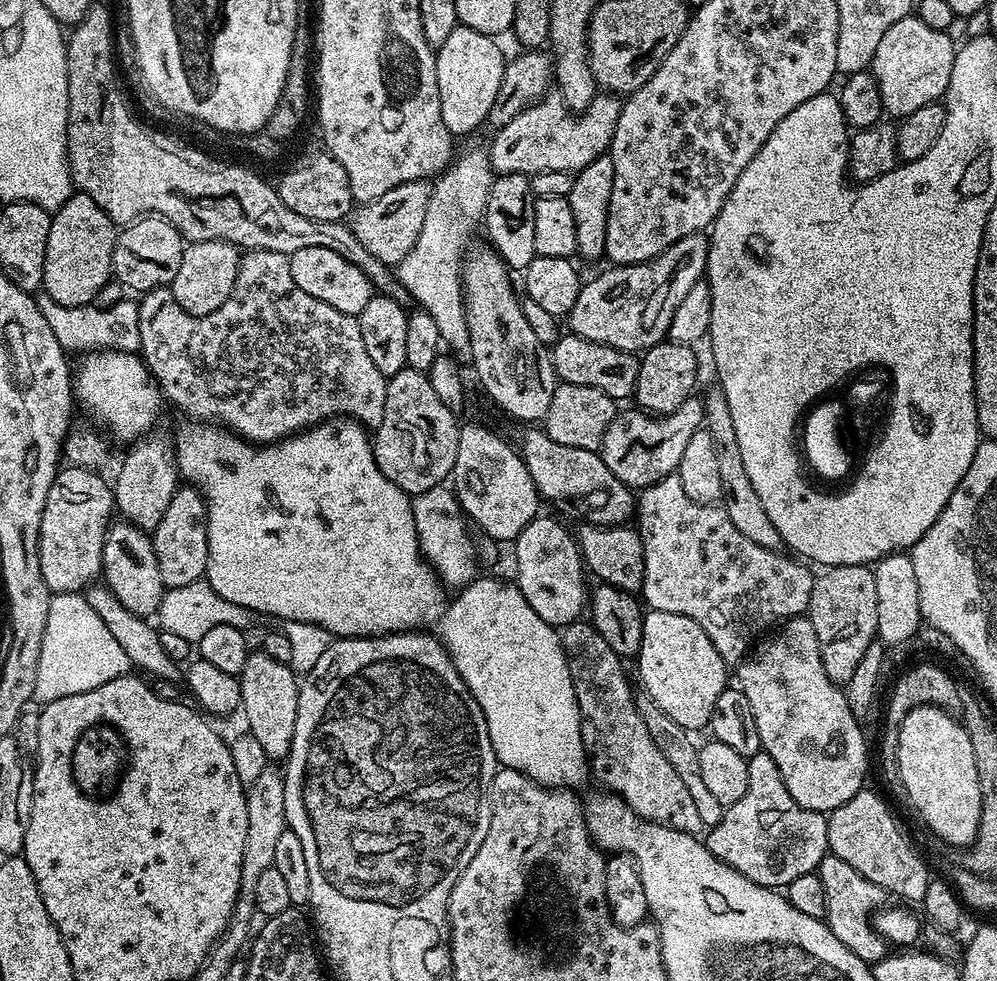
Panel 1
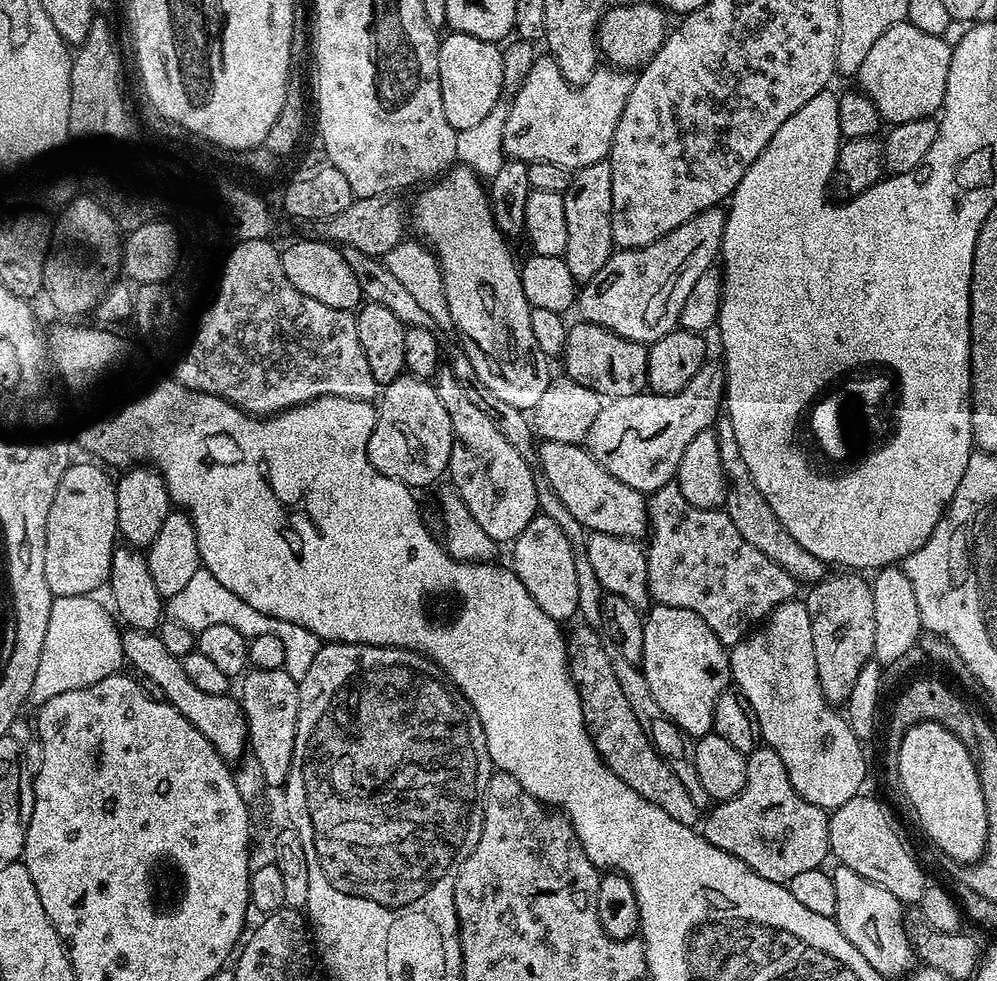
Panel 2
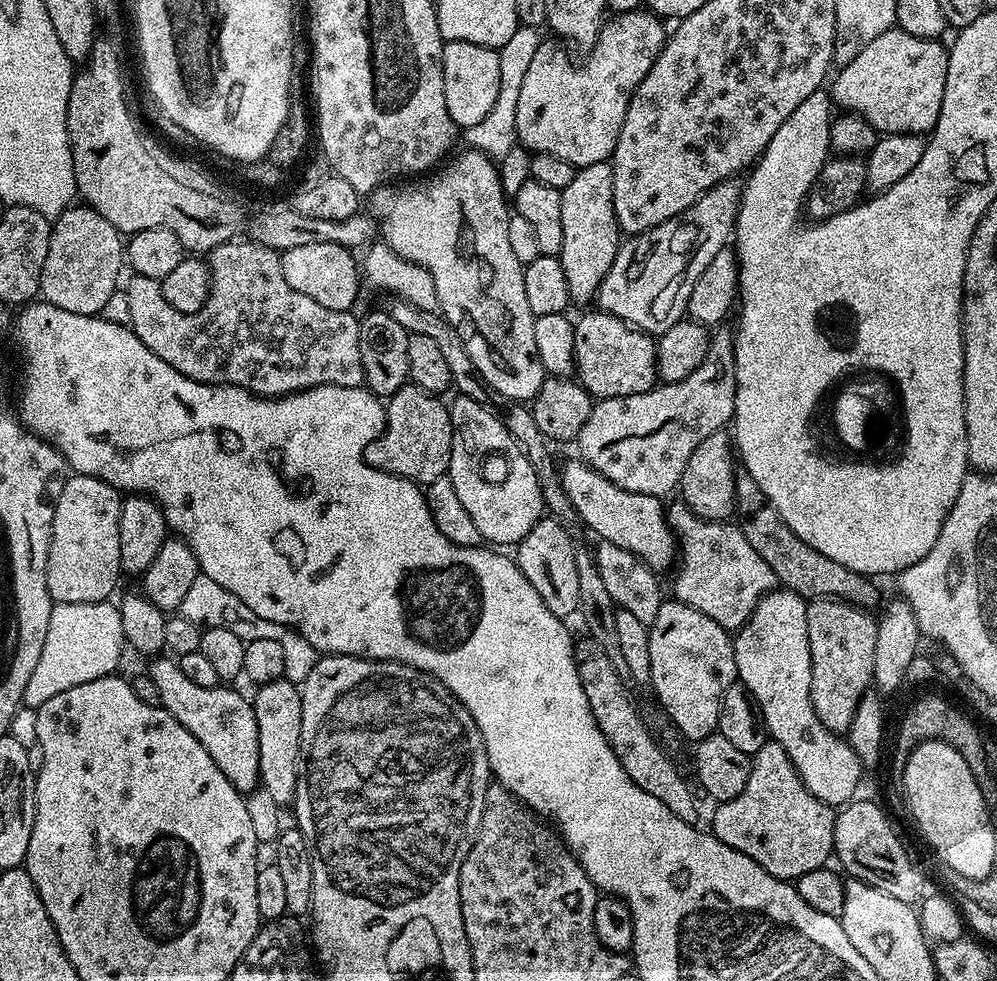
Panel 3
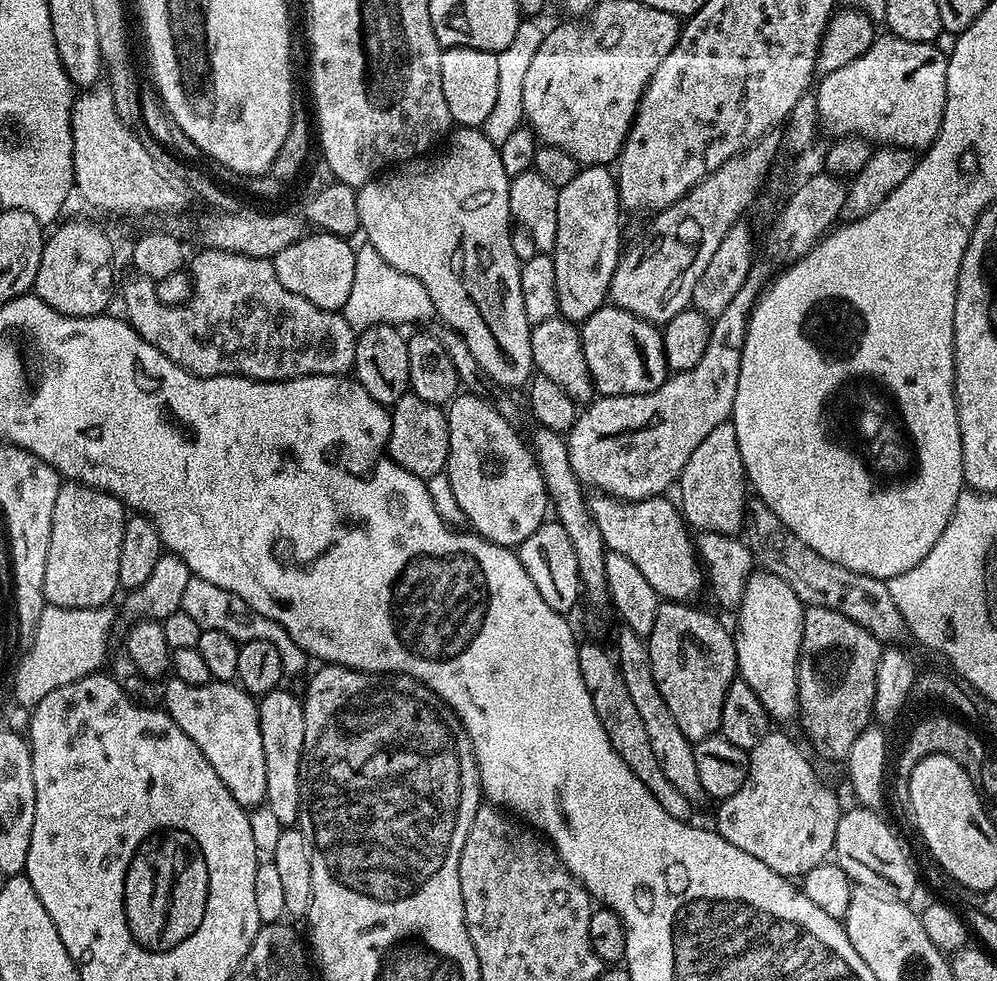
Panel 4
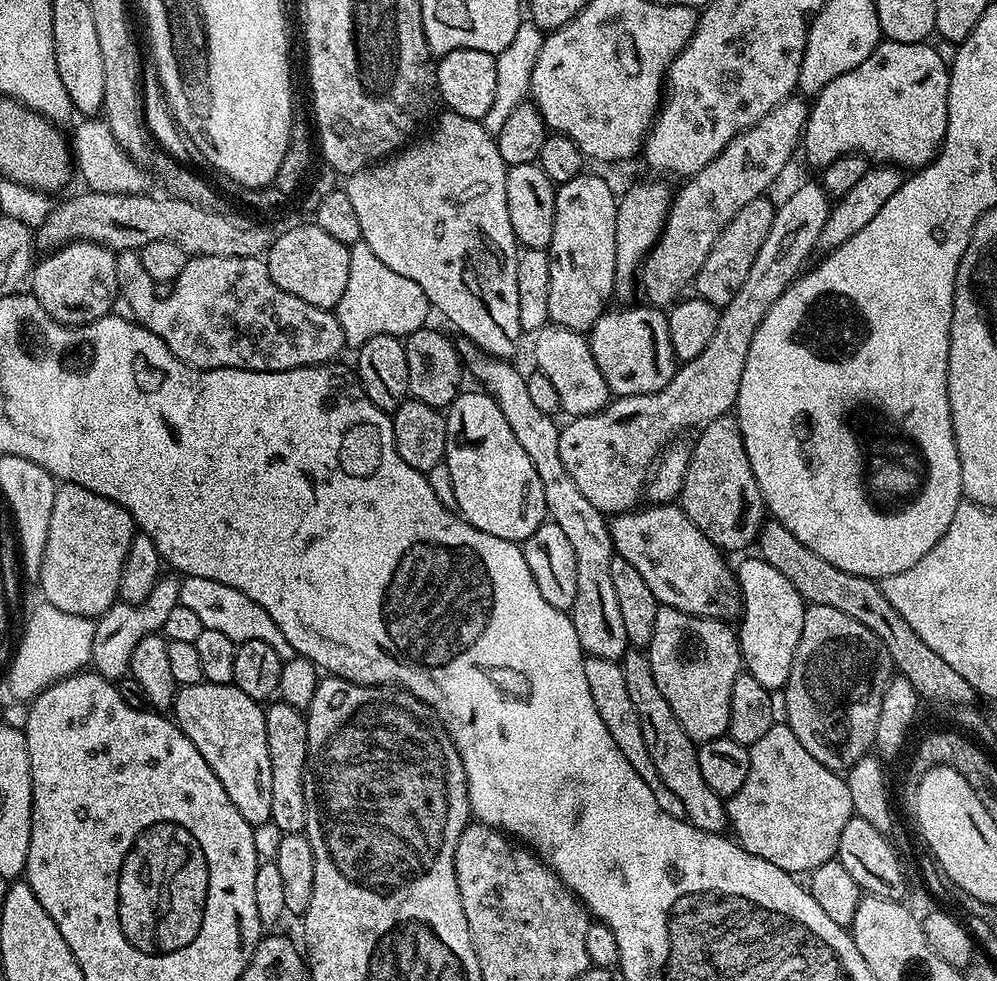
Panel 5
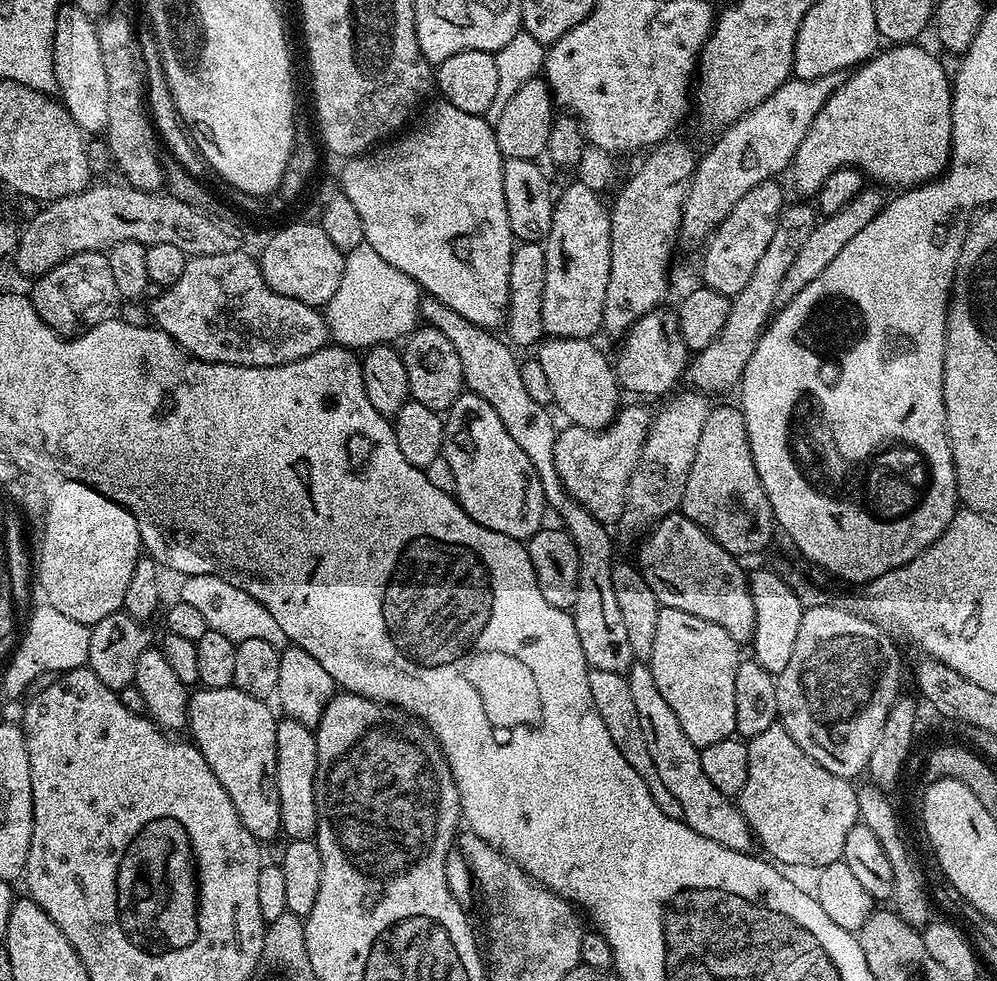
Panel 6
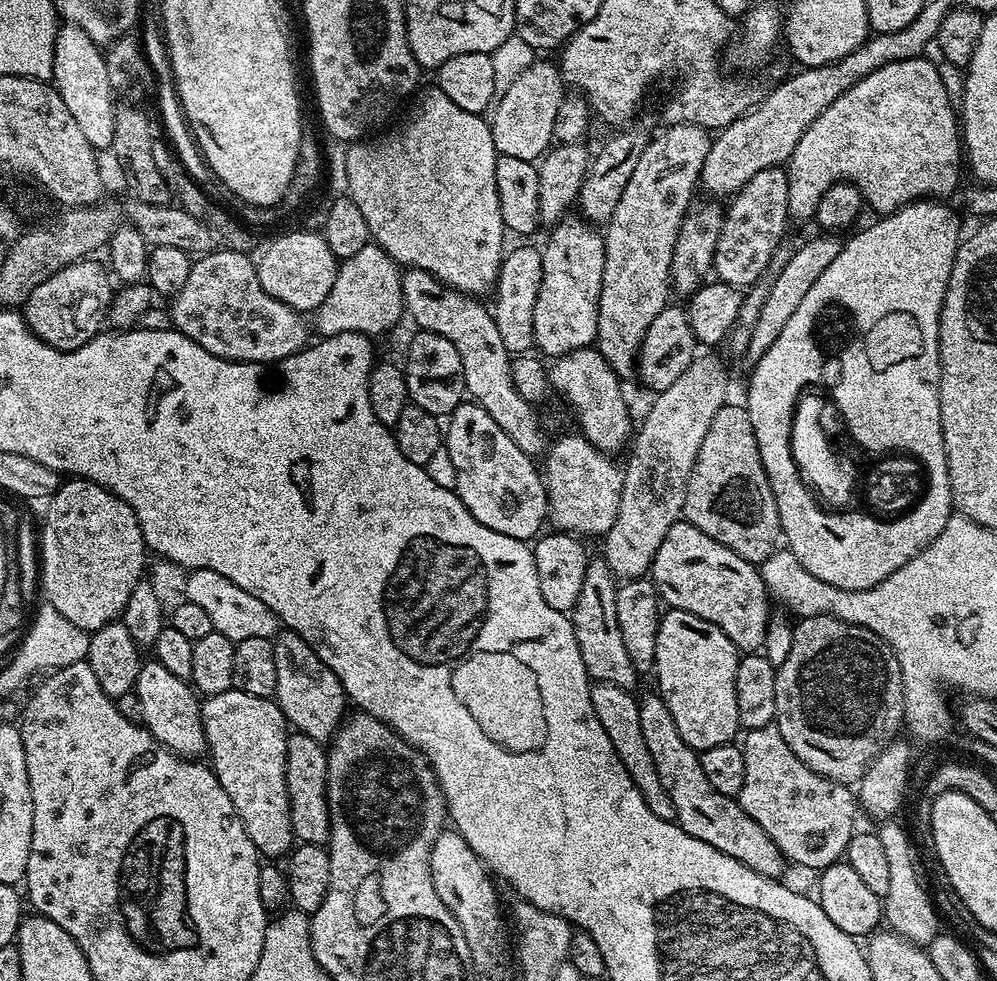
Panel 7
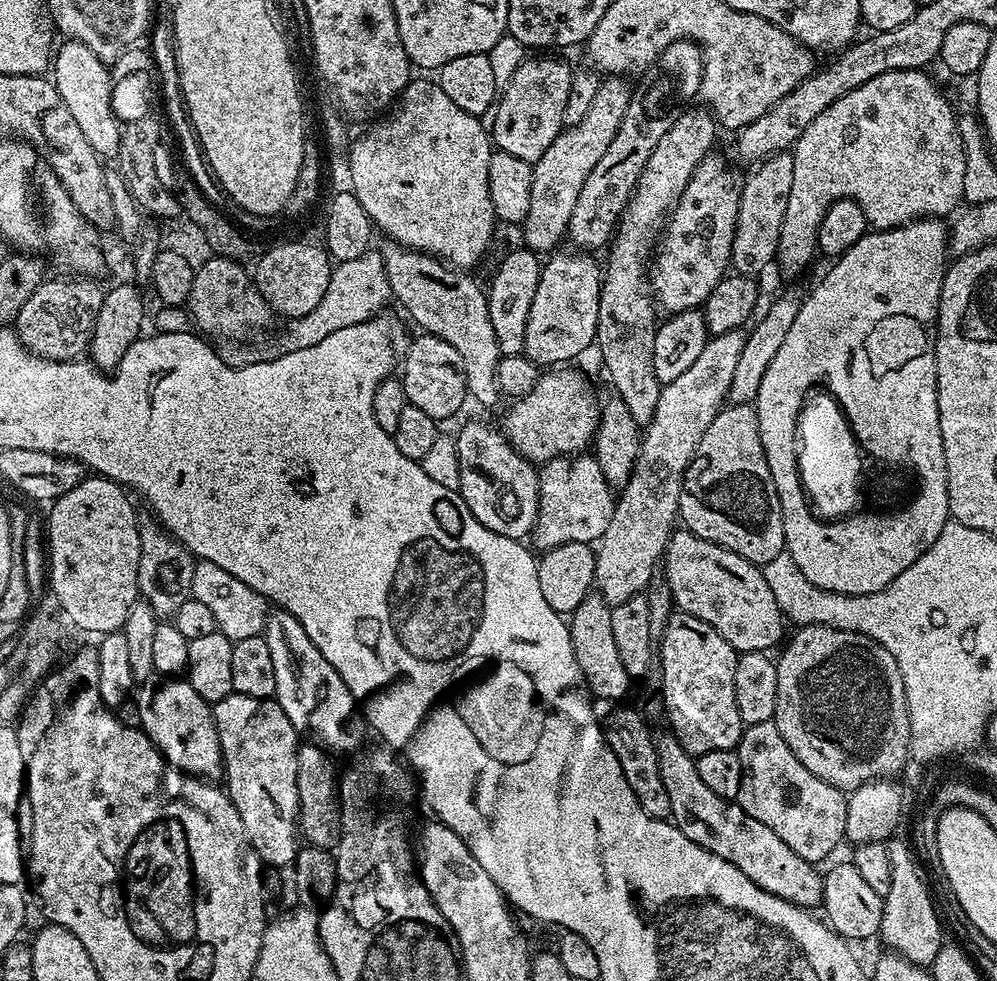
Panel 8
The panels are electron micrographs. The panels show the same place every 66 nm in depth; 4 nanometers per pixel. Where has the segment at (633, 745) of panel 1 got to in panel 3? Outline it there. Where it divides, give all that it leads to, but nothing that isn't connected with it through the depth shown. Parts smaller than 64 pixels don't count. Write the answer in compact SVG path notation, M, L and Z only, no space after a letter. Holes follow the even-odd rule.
M587 638L575 641L572 653L578 670L578 682L582 682L582 690L586 694L586 702L590 702L590 710L594 714L594 722L598 722L598 730L606 738L610 750L622 762L622 770L630 774L630 778L646 794L654 794L670 814L692 822L696 816L696 800L692 797L692 788L680 777L678 769L672 765L673 757L653 738L649 725L644 724L632 696L628 693L629 685L610 666L610 658L606 658L606 650L598 646L598 642Z

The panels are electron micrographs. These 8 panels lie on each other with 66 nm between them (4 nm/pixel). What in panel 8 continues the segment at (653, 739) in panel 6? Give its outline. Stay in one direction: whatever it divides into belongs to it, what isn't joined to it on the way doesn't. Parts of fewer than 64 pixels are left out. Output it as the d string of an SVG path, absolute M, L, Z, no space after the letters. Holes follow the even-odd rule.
M664 730L661 736L659 733L655 741L662 783L666 786L666 794L670 794L671 823L682 830L690 842L698 842L698 846L738 866L738 870L762 890L800 908L819 909L824 899L824 877L817 865L806 862L806 858L798 858L770 826L758 822L758 818L750 818L739 804L724 800L708 789L698 776L695 759L671 731Z

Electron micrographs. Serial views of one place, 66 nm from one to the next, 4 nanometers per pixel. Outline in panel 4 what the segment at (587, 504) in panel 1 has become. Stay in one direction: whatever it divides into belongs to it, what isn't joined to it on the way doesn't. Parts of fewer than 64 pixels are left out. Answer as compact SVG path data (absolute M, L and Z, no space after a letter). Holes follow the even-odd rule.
M592 494L587 497L588 509L598 522L598 530L607 551L630 558L646 577L646 582L668 602L692 602L705 587L706 572L697 553L693 533L679 507L664 496L649 500L619 500L617 496Z

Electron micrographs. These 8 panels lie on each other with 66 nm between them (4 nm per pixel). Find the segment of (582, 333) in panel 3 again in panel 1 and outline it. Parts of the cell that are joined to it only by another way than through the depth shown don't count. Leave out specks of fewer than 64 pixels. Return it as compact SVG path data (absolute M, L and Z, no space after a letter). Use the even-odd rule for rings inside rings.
M564 334L551 345L550 355L557 381L602 390L602 394L617 402L623 402L627 396L629 399L636 391L640 362L631 352L623 352L614 346L606 346L598 342L590 342L581 336Z

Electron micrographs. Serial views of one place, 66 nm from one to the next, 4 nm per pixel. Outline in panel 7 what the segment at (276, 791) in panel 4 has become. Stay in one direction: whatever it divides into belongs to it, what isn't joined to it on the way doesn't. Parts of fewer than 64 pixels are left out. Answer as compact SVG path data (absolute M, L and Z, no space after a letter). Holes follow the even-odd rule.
M293 731L286 746L286 786L293 837L301 844L327 845L332 819L328 813L328 753L321 741Z

